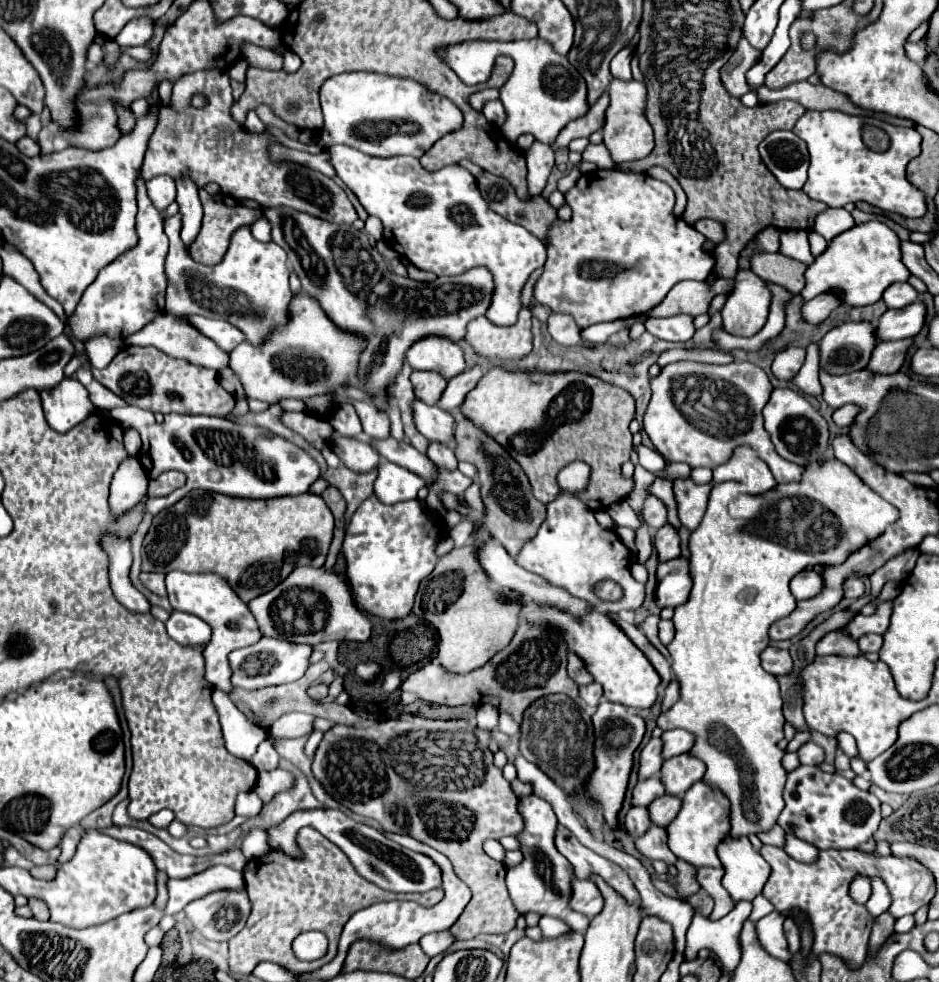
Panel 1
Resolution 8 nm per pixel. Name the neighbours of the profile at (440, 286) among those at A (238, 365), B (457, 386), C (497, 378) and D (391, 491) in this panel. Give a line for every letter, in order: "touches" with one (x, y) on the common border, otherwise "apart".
A: touches (341, 328)
B: apart
C: apart
D: apart

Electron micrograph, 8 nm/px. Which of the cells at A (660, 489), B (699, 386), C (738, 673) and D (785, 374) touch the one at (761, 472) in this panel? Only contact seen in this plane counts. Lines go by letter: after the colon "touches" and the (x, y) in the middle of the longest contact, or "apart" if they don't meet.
A: apart
B: touches (755, 454)
C: touches (734, 481)
D: apart

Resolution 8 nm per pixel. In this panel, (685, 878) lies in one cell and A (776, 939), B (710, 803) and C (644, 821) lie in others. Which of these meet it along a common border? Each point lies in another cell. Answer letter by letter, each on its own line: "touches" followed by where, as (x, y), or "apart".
A: apart
B: touches (689, 862)
C: apart

